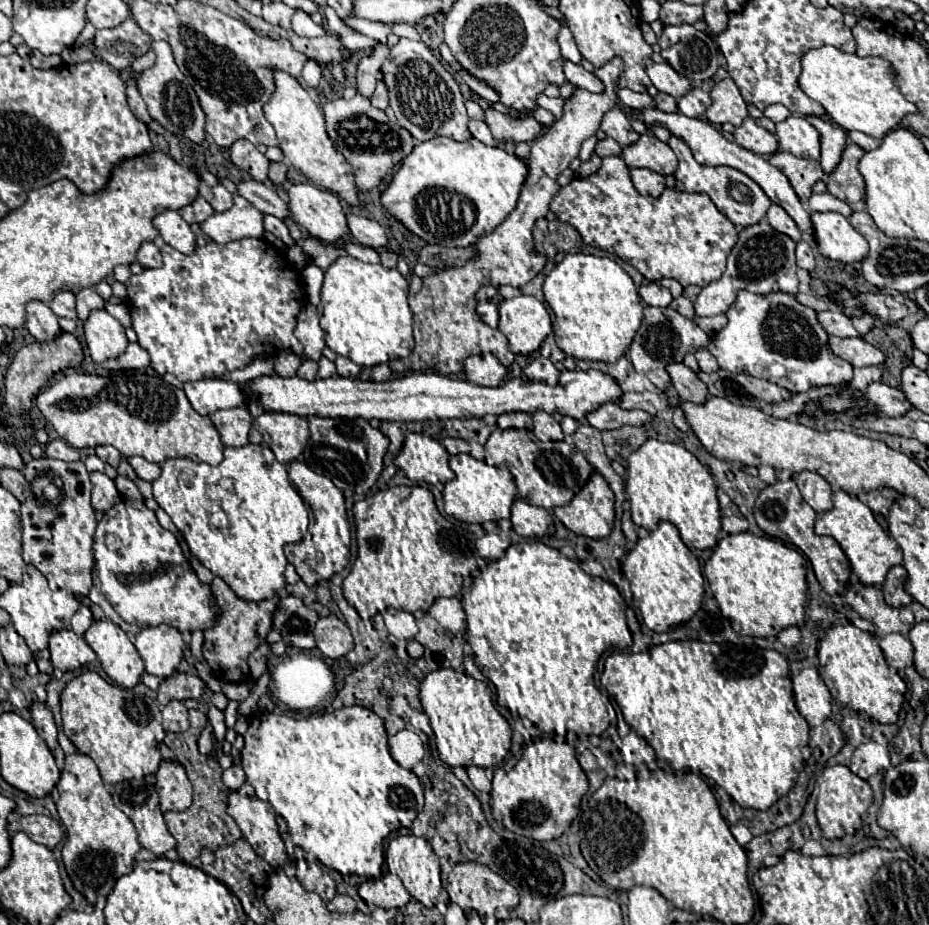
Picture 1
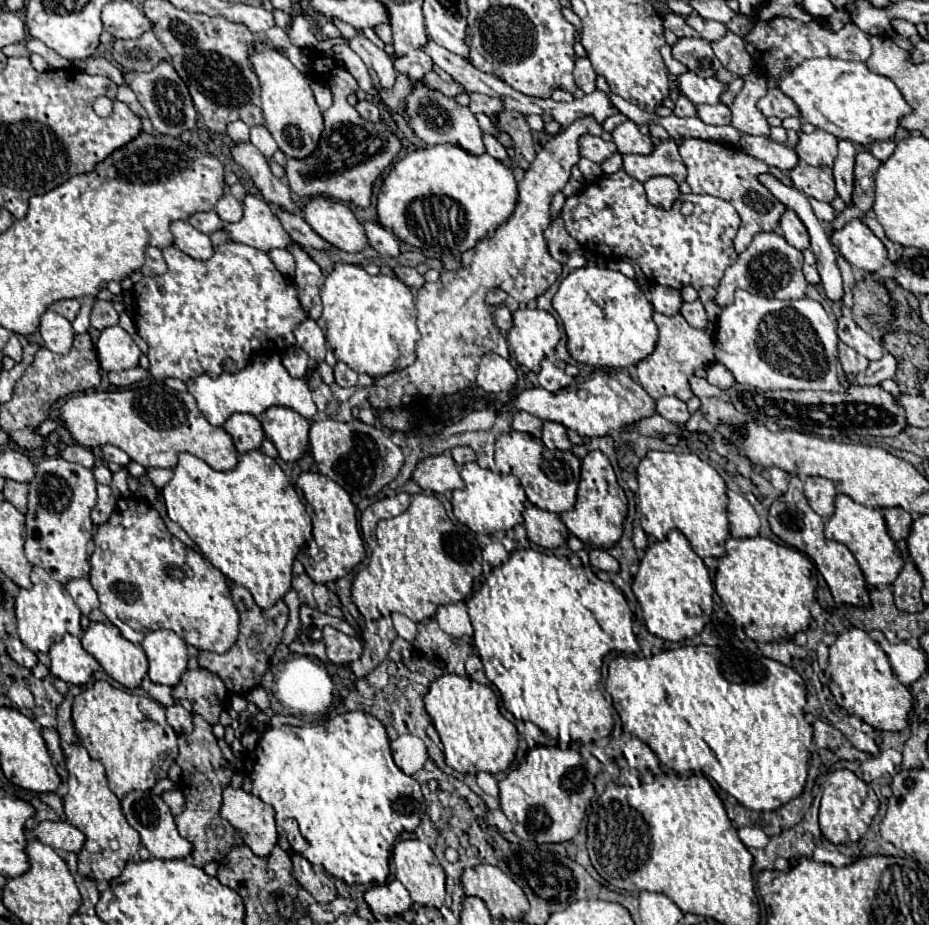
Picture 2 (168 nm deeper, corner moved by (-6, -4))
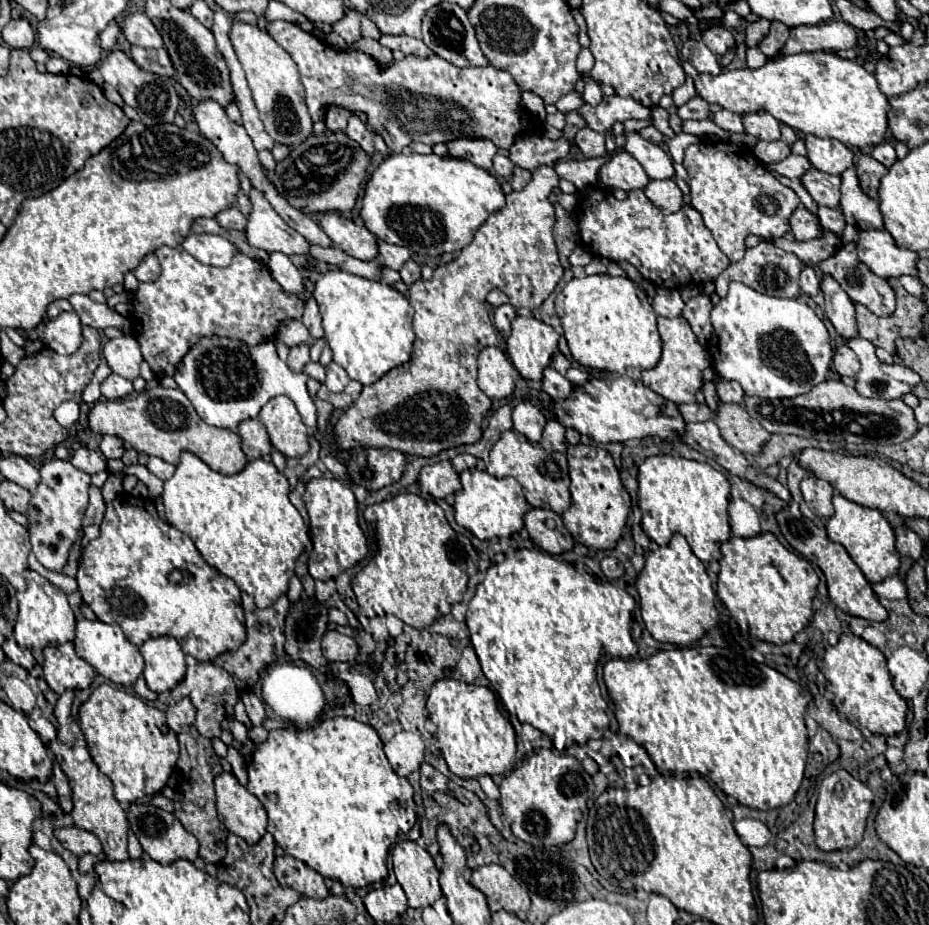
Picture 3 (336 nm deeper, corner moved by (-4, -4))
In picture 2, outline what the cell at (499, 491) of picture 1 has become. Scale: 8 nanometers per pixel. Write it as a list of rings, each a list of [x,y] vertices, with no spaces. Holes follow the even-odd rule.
[[[466,463],[460,467],[460,475],[464,479],[464,489],[454,491],[452,507],[454,515],[460,523],[470,527],[474,533],[494,533],[500,529],[512,529],[514,525],[522,523],[524,511],[524,489],[516,475],[500,475],[492,473],[490,469],[482,469],[478,463]]]

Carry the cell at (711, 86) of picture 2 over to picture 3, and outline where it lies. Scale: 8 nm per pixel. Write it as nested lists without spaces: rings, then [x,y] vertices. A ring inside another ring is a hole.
[[[812,51],[812,53],[796,53],[796,55],[784,55],[778,59],[768,59],[758,69],[736,69],[726,71],[720,75],[700,75],[696,81],[696,91],[702,99],[708,103],[718,103],[720,107],[746,115],[746,113],[758,113],[766,111],[780,123],[804,133],[804,135],[816,135],[816,137],[832,137],[842,141],[850,147],[868,147],[878,145],[884,139],[886,127],[888,127],[888,99],[880,93],[876,77],[868,73],[862,65],[850,59],[842,59],[836,53],[826,51]]]

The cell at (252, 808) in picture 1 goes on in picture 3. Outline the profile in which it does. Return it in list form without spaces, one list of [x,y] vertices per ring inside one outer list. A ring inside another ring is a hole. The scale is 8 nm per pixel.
[[[222,773],[214,779],[216,785],[216,807],[218,807],[218,819],[226,825],[226,829],[234,835],[240,835],[246,843],[256,843],[260,835],[266,833],[266,811],[260,805],[260,801],[238,783],[238,779],[232,773]]]

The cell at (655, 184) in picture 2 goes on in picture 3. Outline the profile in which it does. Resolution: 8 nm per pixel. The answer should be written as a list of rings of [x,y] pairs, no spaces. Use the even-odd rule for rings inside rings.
[[[662,179],[662,181],[650,181],[644,189],[646,197],[666,215],[676,213],[682,209],[684,199],[682,199],[682,191],[678,189],[678,185],[672,179]]]

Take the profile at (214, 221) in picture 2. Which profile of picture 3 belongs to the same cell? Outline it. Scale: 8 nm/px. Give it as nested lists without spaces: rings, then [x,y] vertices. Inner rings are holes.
[[[196,219],[192,225],[192,233],[220,233],[220,225],[216,219]]]

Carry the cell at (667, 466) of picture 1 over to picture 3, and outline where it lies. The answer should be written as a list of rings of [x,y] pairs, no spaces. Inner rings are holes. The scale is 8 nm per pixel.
[[[672,455],[648,457],[638,471],[638,503],[642,509],[642,529],[658,545],[668,545],[670,533],[680,533],[690,543],[694,555],[708,563],[720,559],[720,543],[730,539],[728,523],[728,479],[708,463],[688,461]]]

